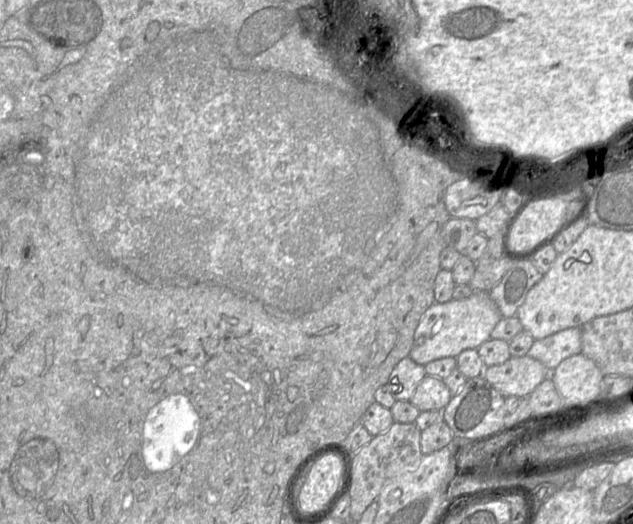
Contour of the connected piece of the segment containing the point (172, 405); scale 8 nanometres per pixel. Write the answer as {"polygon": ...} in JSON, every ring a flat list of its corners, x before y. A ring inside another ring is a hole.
{"polygon":[[173,394,159,402,148,413,143,426,143,457,146,466,155,472,173,467,196,444,200,432,200,418,189,398]]}

